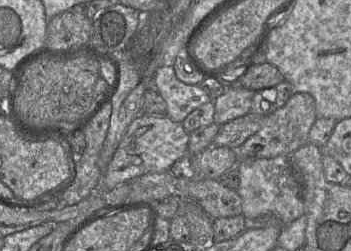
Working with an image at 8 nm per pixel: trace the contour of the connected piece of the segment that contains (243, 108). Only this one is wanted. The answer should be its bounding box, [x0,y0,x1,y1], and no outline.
[212,85,255,125]

